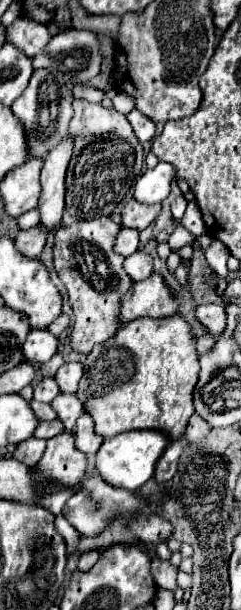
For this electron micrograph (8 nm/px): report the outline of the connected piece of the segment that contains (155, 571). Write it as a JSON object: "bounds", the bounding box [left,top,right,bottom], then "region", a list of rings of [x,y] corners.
{"bounds":[152,557,178,593],"region":[[[158,557],[152,559],[152,575],[154,575],[154,581],[156,581],[158,587],[168,589],[168,591],[174,593],[178,589],[176,573],[178,573],[178,569],[174,569],[170,565],[170,561],[160,561]]]}

